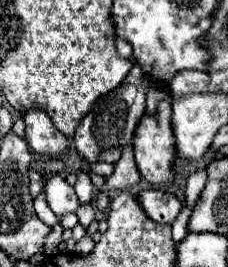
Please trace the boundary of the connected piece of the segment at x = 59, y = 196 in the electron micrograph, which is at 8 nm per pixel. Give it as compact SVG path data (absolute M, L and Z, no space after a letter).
M50 174L46 182L46 198L48 206L56 216L64 216L66 212L76 212L80 208L78 196L74 188L60 176L60 174Z

